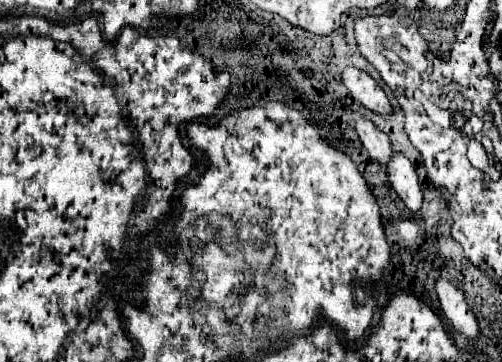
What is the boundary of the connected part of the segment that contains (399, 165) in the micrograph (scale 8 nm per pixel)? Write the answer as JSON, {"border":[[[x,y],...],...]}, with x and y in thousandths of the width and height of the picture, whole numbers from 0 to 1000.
{"border":[[[785,420],[781,442],[769,453],[769,475],[773,475],[777,508],[797,536],[805,564],[817,580],[833,586],[841,564],[841,525],[837,525],[833,486],[829,486],[821,448],[801,420]]]}

